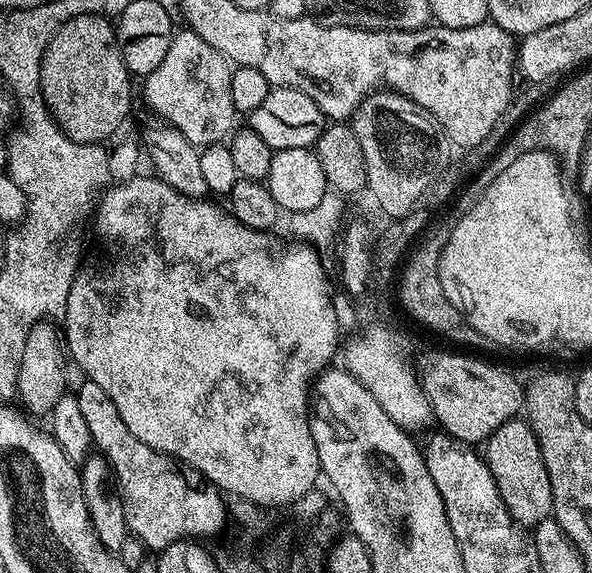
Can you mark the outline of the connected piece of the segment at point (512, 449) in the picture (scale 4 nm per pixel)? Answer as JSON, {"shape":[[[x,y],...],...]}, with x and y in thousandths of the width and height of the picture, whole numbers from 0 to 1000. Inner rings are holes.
{"shape":[[[867,731],[848,738],[841,752],[826,759],[814,796],[824,806],[828,829],[834,829],[834,843],[841,843],[848,878],[855,878],[861,899],[873,913],[885,920],[902,920],[909,911],[932,902],[929,829],[922,829],[922,808],[916,808],[909,766],[890,733]]]}

